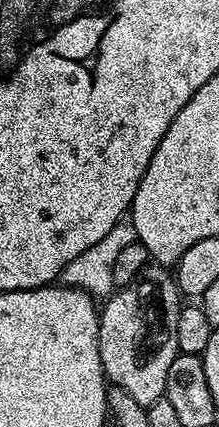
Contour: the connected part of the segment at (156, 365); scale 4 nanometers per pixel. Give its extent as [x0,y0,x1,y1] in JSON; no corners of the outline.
[99,264,181,407]

